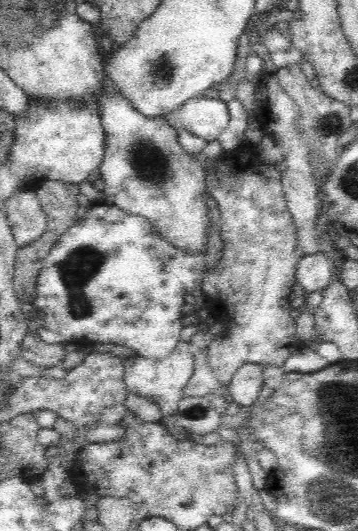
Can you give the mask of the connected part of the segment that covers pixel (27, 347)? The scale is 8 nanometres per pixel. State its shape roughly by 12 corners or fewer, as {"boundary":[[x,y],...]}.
{"boundary":[[39,334],[21,340],[21,358],[43,368],[57,366],[65,344],[45,344]]}

